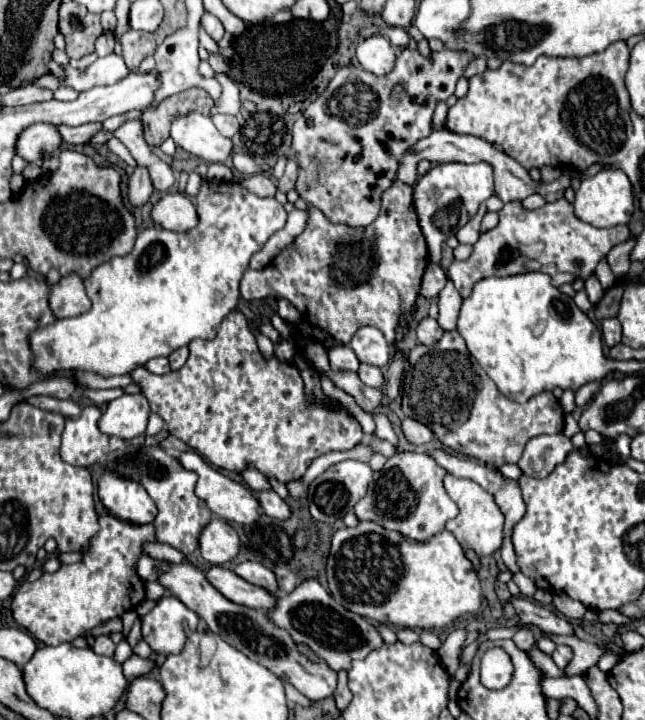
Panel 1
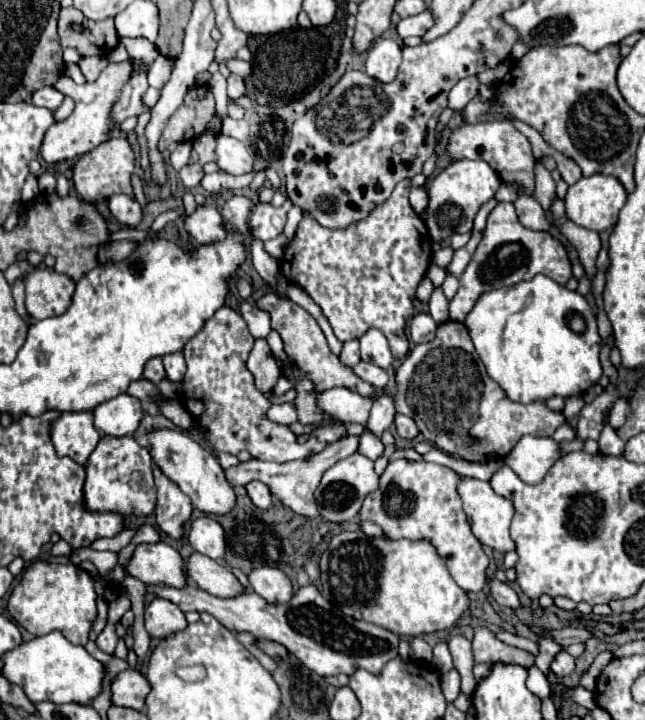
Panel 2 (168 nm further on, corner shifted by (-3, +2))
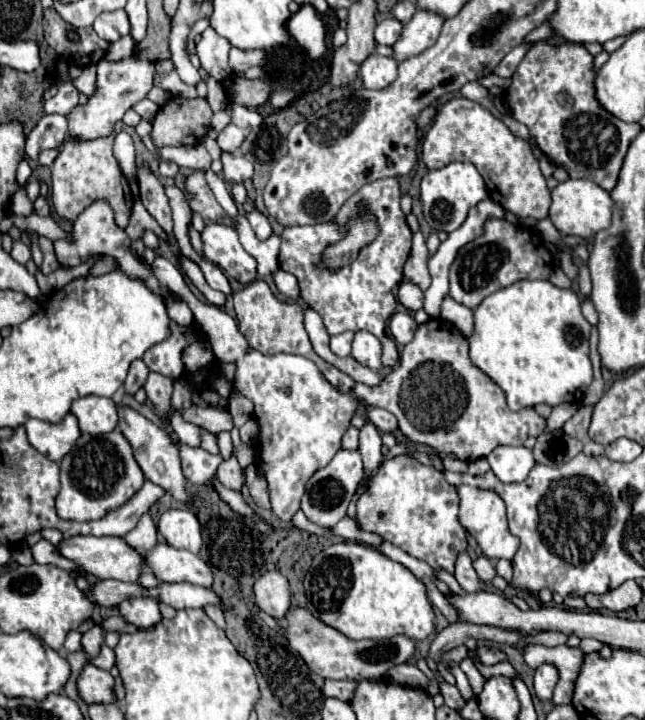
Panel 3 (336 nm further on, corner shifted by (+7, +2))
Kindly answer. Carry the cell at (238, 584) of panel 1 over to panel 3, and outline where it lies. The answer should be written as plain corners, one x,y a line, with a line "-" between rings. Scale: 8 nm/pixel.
157,542
149,552
143,552
143,560
145,560
147,568
153,570
155,578
159,582
191,582
191,584
205,586
205,588
209,588
213,584
211,568
197,554
193,554
189,550
177,550
177,548
169,546
169,544

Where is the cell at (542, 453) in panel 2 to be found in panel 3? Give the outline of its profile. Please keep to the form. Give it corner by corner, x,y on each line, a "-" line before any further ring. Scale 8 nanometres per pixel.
497,446
487,462
501,482
523,482
535,466
533,452
525,446

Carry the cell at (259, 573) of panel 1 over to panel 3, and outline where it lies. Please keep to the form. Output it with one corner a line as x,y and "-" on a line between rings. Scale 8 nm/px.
265,572
253,586
255,604
273,618
283,618
291,606
289,582
279,572

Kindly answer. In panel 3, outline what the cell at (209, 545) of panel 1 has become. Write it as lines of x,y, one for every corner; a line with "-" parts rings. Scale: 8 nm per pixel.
165,510
159,518
157,530
173,548
185,548
197,554
203,544
201,524
189,510

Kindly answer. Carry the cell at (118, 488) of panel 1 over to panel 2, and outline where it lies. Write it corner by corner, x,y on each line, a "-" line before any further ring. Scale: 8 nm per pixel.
103,436
97,448
91,452
89,462
85,464
85,506
95,512
117,512
121,516
149,516
155,510
155,484
151,474
153,462
151,454
129,436
111,438

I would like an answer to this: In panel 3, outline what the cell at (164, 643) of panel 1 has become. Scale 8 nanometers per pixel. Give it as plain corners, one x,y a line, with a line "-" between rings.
131,598
117,604
119,614
137,628
151,628
161,620
161,612
155,598

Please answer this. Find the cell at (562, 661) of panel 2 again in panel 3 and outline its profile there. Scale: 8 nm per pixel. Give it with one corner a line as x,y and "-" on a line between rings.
543,664
535,670
535,680
533,680
533,690
535,690
535,696
541,700
541,702
549,702
551,696
553,696
553,688
557,684
557,668
555,666
549,666
549,664

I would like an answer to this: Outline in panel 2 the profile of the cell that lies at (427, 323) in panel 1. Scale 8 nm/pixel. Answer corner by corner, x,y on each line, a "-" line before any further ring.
417,314
411,320
409,332
411,332
411,340
413,342
431,342
431,338
435,338
435,330
437,330
437,322
429,316
429,314

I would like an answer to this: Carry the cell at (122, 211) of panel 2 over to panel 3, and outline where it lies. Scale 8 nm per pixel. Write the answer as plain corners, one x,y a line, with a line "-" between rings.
103,200
93,202
89,208
85,208
85,210
79,214
79,218
73,222
71,240
55,240
55,242
53,242
53,246
55,246
55,256
57,256
57,260
59,260
63,266
79,266
81,262
89,260
91,256
99,256
99,254
101,254
101,256
107,254
107,256
117,258
121,270
123,270
125,274
129,274
129,278
141,278
149,290
153,290
157,296
161,296
161,298
165,300
165,304
167,304
167,314
169,314
171,320
175,320
175,322
181,324
181,326
189,326
189,324
193,322
193,312
189,310
189,306
187,306
185,302
181,302
181,300
175,300
175,298
169,294
169,290
163,288
163,286
157,282
155,274
153,274
143,262
139,262
139,260
131,254
129,244
131,244
131,242
129,242
125,230
119,228
119,226
115,224
115,220
113,220
113,210
111,210
111,206
109,206
107,202
103,202

